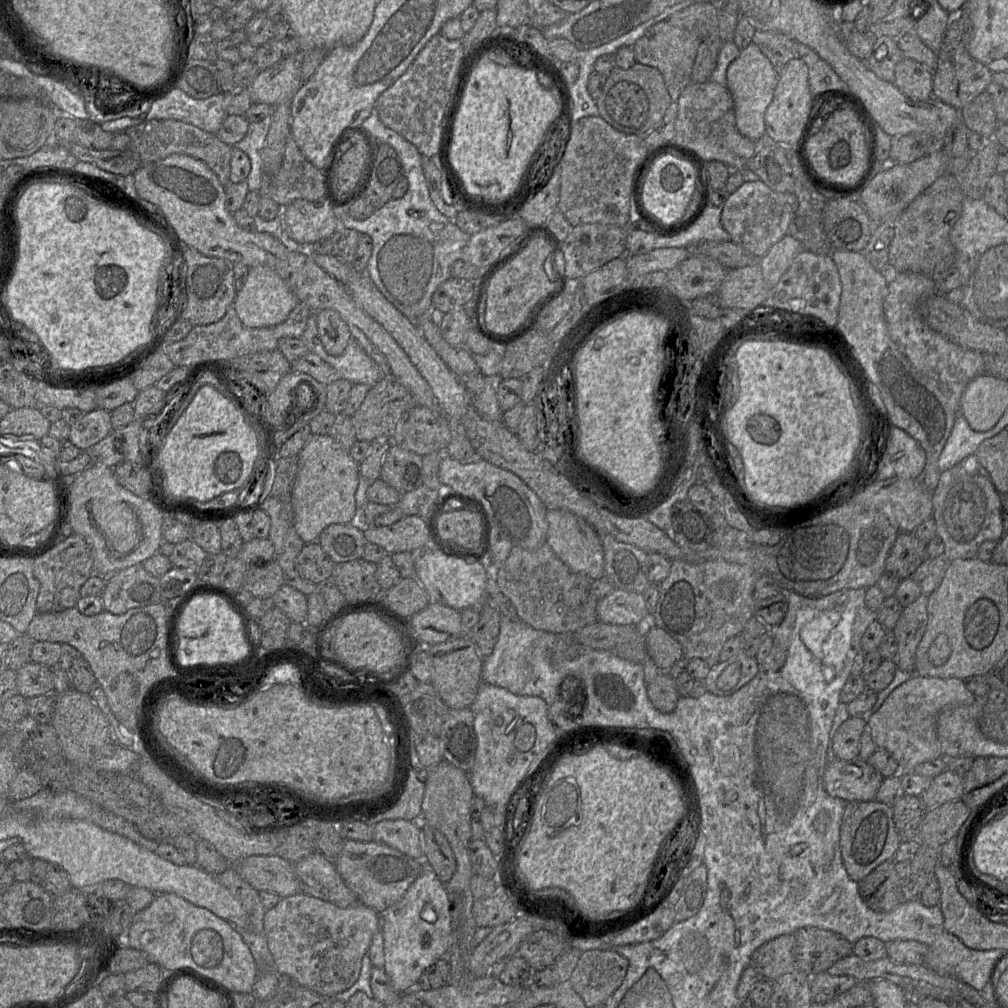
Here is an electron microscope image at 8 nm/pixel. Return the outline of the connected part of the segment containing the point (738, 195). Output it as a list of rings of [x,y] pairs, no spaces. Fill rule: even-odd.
[[[760,180],[744,181],[724,202],[721,225],[734,243],[754,259],[759,259],[788,233],[797,208],[798,201],[794,194],[774,191]]]

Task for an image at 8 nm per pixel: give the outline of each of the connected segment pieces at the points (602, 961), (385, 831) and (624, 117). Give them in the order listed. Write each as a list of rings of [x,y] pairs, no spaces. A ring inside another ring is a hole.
[[[593,949],[582,951],[569,981],[587,1007],[604,1004],[621,985],[628,964],[627,958],[614,950]]]
[[[383,820],[376,824],[370,825],[373,827],[374,841],[391,846],[414,859],[422,859],[421,831],[419,820]]]
[[[636,62],[629,69],[614,67],[607,77],[602,94],[596,100],[600,117],[617,131],[641,137],[658,129],[672,100],[663,76],[654,67]]]

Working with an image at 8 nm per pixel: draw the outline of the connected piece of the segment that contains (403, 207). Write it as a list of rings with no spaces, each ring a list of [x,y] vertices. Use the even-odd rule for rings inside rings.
[[[377,109],[360,126],[374,139],[375,149],[380,144],[390,145],[399,156],[408,179],[409,189],[402,198],[391,199],[383,207],[375,209],[365,220],[356,220],[346,211],[338,212],[340,229],[353,229],[367,234],[372,239],[372,254],[366,273],[384,297],[410,320],[428,316],[432,310],[432,296],[440,284],[451,278],[452,264],[462,258],[462,250],[471,235],[463,232],[454,222],[441,214],[430,198],[428,185],[422,169],[422,155],[418,149],[394,130],[386,127],[380,120]]]

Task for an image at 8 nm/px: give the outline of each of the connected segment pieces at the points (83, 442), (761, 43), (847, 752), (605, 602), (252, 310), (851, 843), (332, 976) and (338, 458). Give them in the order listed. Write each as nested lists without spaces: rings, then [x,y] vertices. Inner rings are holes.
[[[97,407],[92,411],[84,413],[80,420],[70,425],[68,438],[72,444],[81,450],[87,450],[109,435],[113,430],[110,421],[110,411]]]
[[[756,30],[752,42],[770,60],[777,73],[780,73],[785,65],[796,57],[796,41],[786,35],[771,31]]]
[[[850,717],[839,726],[833,738],[833,751],[837,759],[859,758],[860,739],[866,729],[866,717]]]
[[[621,589],[598,600],[596,613],[598,621],[617,625],[644,625],[650,618],[642,594]]]
[[[255,266],[249,268],[246,282],[242,289],[237,291],[232,306],[244,326],[262,328],[283,322],[298,302],[287,283],[273,269]]]
[[[875,799],[846,803],[840,825],[840,850],[844,866],[852,880],[859,882],[884,861],[894,859],[900,842],[892,806]]]
[[[303,892],[281,898],[264,916],[264,931],[276,971],[329,997],[335,997],[357,981],[362,958],[378,930],[381,930],[381,915],[373,908],[362,903],[341,908]]]
[[[329,434],[313,435],[299,452],[298,471],[293,484],[292,507],[297,534],[305,544],[316,542],[328,526],[355,523],[355,493],[359,484],[359,463]]]

